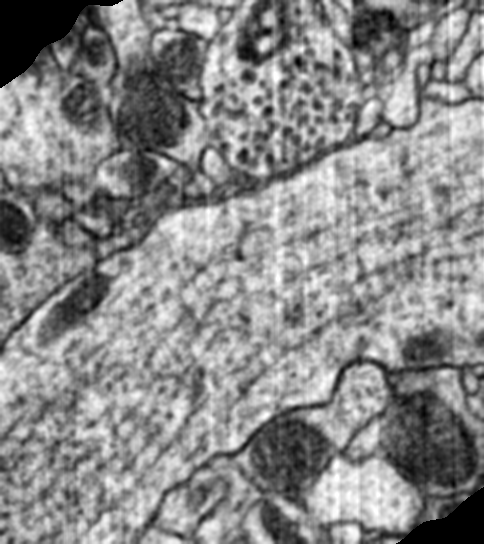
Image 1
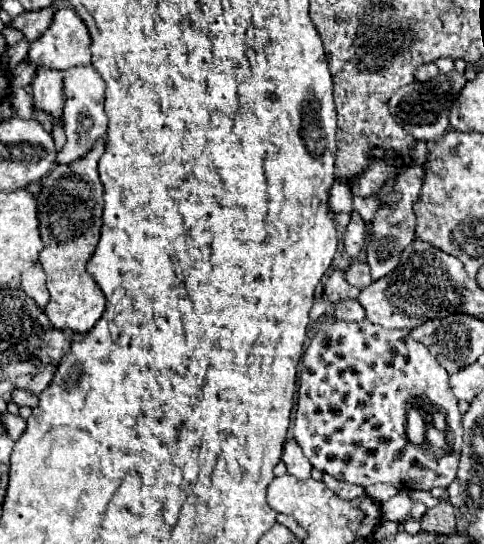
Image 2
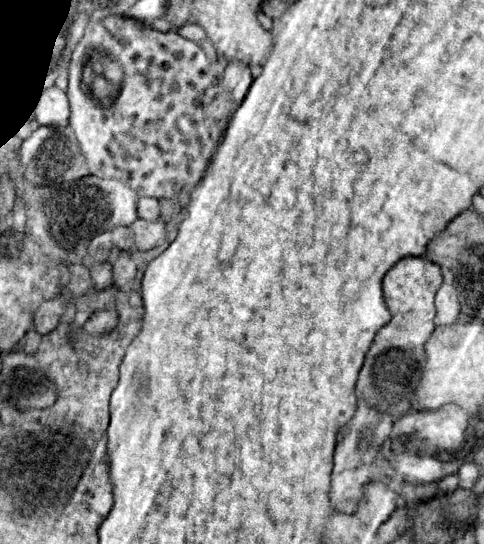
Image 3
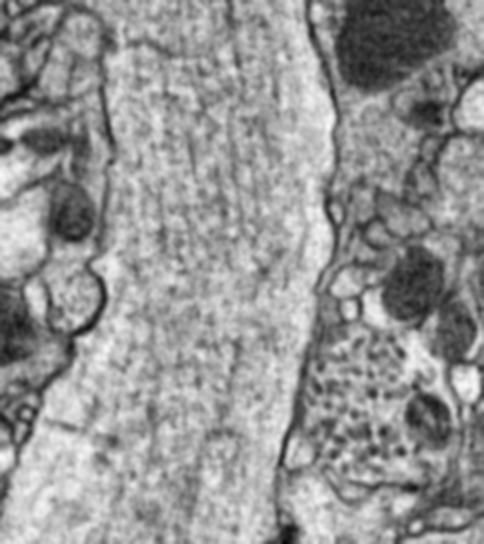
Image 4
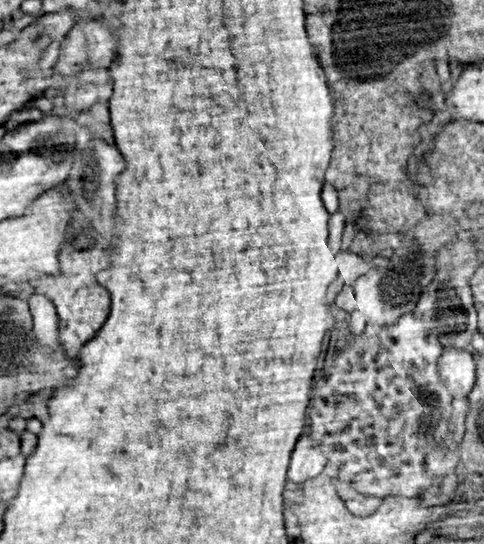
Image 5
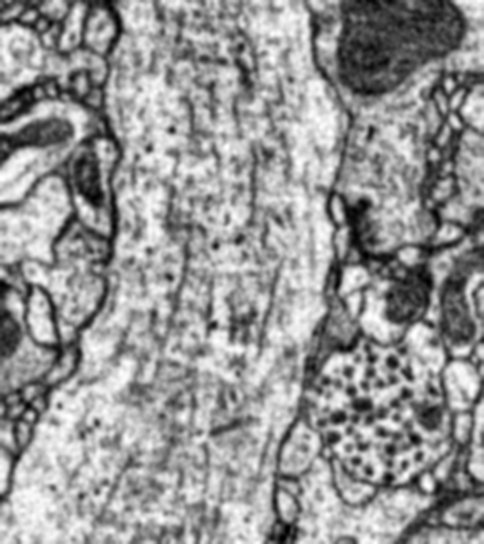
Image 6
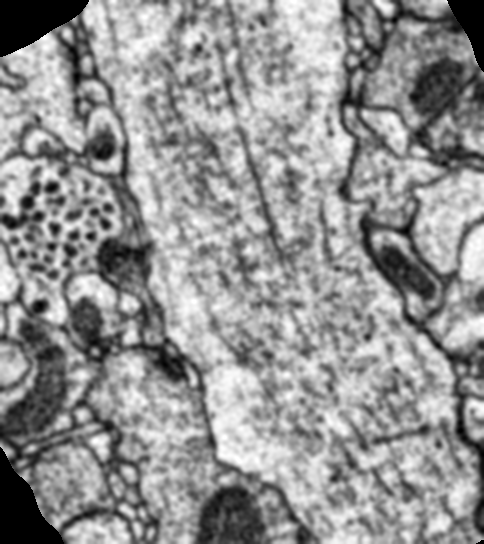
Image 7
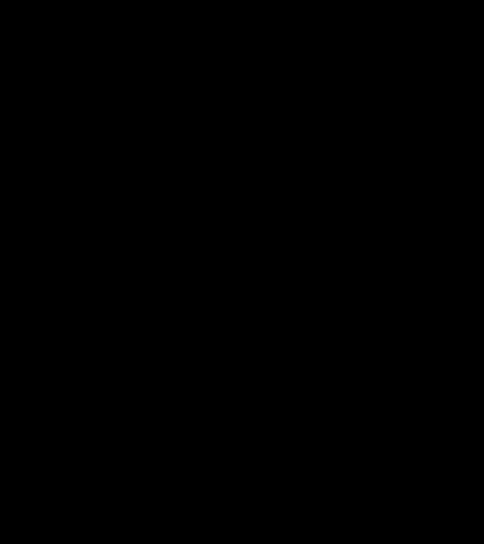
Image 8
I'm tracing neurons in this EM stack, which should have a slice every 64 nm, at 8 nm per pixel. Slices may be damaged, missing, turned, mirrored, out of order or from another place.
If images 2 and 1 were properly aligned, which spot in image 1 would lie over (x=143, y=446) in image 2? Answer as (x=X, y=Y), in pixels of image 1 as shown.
(x=441, y=253)

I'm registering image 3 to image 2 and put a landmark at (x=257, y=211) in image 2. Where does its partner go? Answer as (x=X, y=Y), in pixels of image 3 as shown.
(x=212, y=327)

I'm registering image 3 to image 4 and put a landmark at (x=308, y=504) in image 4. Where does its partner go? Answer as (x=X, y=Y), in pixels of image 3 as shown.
(x=238, y=31)

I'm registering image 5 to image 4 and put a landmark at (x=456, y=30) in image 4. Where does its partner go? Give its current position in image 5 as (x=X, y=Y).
(x=449, y=19)

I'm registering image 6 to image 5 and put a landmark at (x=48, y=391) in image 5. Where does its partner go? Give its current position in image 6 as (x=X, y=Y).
(x=41, y=380)

